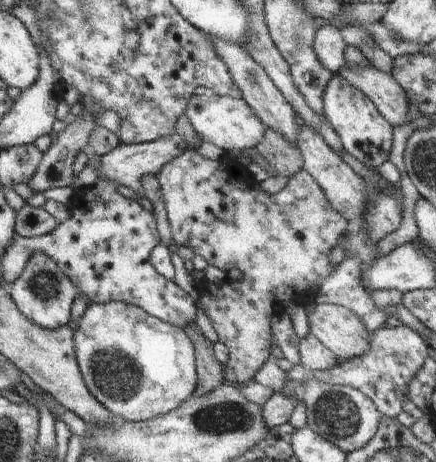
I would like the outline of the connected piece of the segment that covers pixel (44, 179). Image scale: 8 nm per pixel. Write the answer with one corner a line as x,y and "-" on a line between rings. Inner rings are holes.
72,85
64,86
65,92
61,94
61,99
66,101
68,106
72,106
76,102
80,102
83,106
82,114
78,115
74,122
65,126
63,131
57,134
56,140
51,142
49,149
43,153
40,164
38,165
37,171
34,176
27,182
28,186
33,190
34,194
43,193
45,190
50,190
50,188
71,186
72,187
72,165
74,164
74,159
76,154
82,151
89,151
90,145
88,143
88,138
90,138
90,133
96,126
94,118
99,112
104,112
102,105
95,105
94,101
91,101
90,97
84,96
78,89

